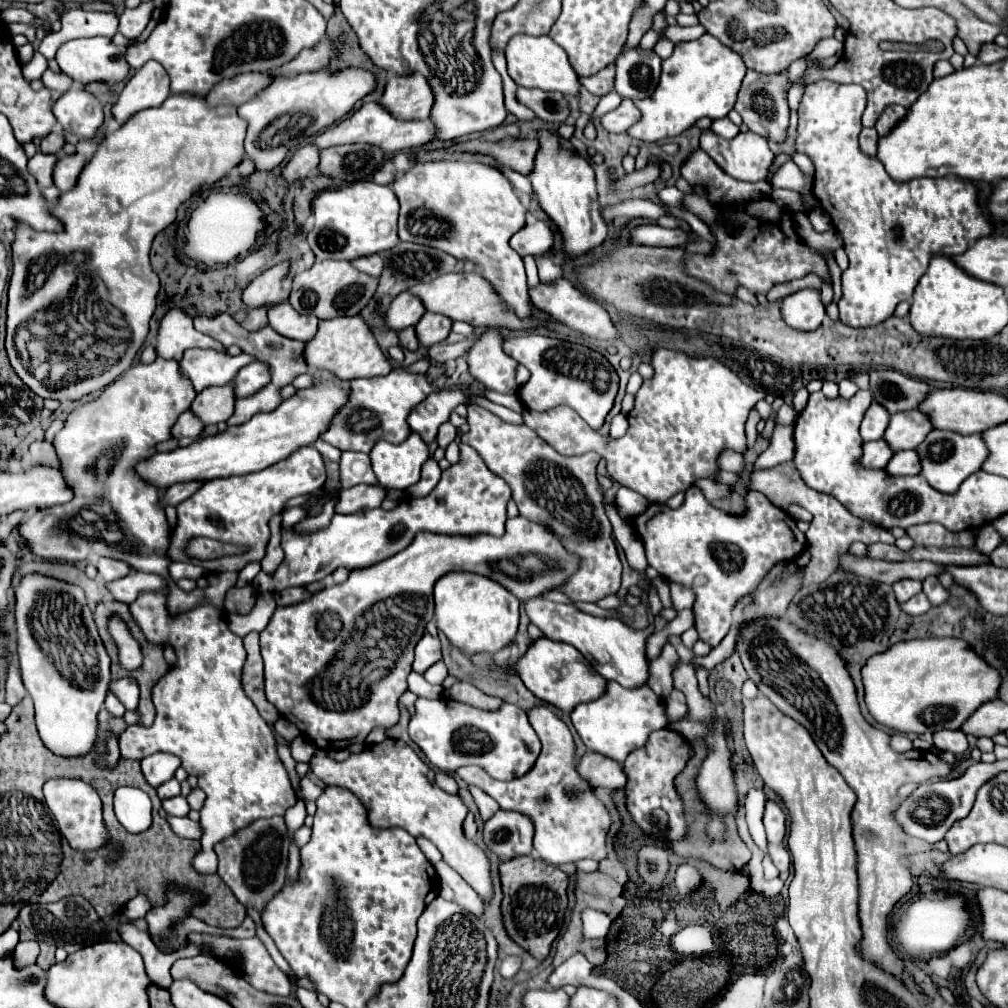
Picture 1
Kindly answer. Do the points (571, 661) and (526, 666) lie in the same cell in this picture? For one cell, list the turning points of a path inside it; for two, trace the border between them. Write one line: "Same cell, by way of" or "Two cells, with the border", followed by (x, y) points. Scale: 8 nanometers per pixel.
Same cell, by way of (567, 656)

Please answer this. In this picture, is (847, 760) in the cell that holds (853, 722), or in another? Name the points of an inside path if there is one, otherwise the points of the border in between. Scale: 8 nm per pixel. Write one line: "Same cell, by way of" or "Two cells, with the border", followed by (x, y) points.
Same cell, by way of (852, 741)

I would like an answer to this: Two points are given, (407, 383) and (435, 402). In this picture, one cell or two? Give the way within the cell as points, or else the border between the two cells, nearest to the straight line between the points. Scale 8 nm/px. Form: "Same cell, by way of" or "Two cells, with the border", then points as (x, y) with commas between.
Two cells, with the border (411, 431), (407, 422), (410, 411), (412, 411), (415, 404), (420, 404), (436, 389)

